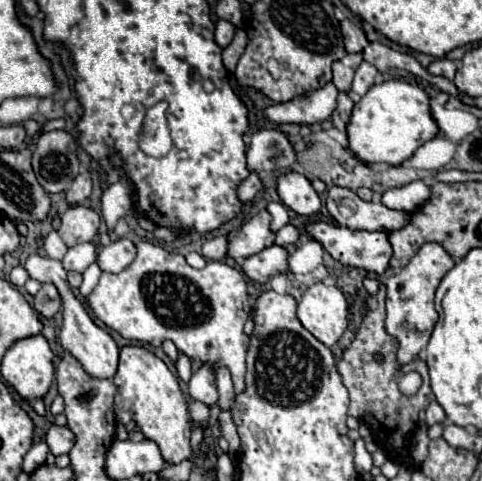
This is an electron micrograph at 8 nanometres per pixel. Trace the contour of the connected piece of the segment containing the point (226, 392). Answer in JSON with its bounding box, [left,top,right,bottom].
[216,366,234,408]

